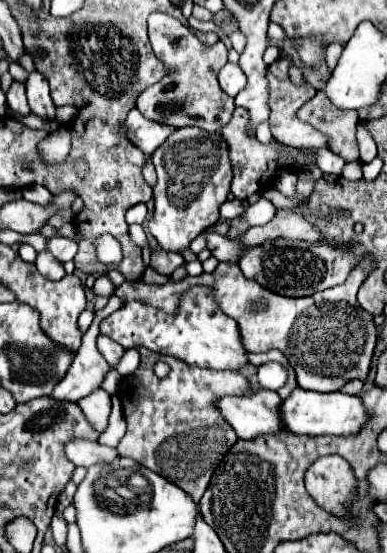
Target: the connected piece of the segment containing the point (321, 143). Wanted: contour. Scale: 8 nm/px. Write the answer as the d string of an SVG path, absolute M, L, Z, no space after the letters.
M279 56L277 62L273 62L269 68L267 68L267 80L269 80L269 96L271 96L271 132L273 132L273 138L285 146L293 146L293 148L327 148L329 146L329 136L321 134L319 130L315 130L313 126L301 122L297 118L297 110L309 102L317 90L311 86L311 84L301 84L301 86L295 86L291 80L289 80L289 66L291 66L291 58L289 56Z

